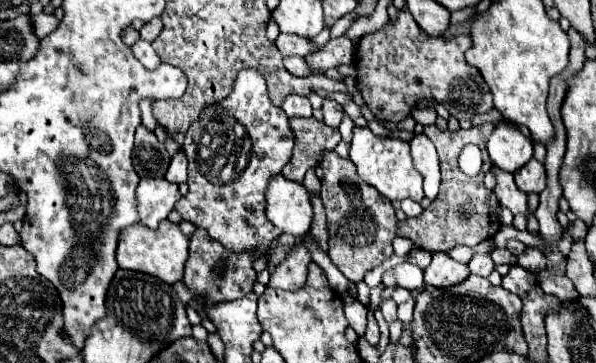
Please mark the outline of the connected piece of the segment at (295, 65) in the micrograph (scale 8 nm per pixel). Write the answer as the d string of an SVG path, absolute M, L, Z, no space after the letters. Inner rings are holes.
M288 56L288 58L284 58L284 66L294 76L310 76L310 74L314 74L310 70L306 58L300 58L300 56Z

